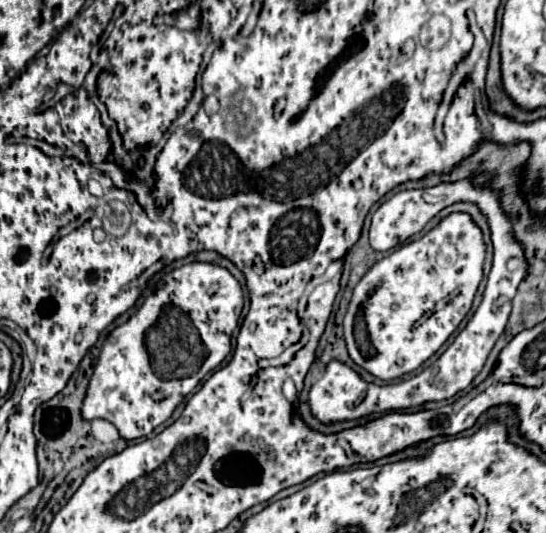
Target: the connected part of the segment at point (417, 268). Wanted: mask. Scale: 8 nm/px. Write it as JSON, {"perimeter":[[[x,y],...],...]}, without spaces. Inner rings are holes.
{"perimeter":[[[466,212],[448,214],[420,240],[416,240],[412,244],[404,244],[398,250],[394,250],[392,254],[384,256],[356,284],[354,296],[352,296],[348,312],[344,316],[344,340],[348,344],[350,358],[358,366],[364,364],[362,368],[366,368],[370,374],[374,374],[382,380],[394,380],[408,372],[418,370],[434,352],[438,352],[438,348],[450,338],[450,334],[458,328],[458,324],[470,312],[474,294],[484,276],[484,260],[486,260],[486,244],[484,244],[482,230],[472,220],[472,216]],[[360,307],[363,307],[364,318],[368,324],[368,334],[370,334],[372,346],[374,346],[374,352],[370,352],[370,354],[360,352],[360,348],[354,340],[354,332],[352,332],[354,316]]]}

